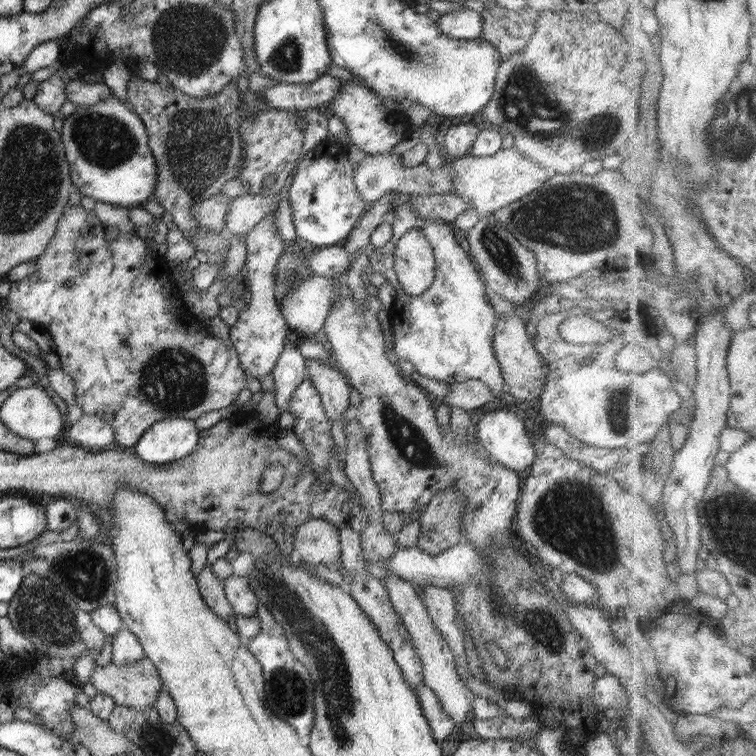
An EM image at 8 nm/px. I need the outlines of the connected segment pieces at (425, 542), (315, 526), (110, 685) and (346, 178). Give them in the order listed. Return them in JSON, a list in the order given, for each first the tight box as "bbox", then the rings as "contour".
[{"bbox":[416,487,463,556],"contour":[[[450,487],[439,490],[423,508],[418,521],[421,524],[416,546],[436,556],[461,539],[461,514],[463,496]]]},{"bbox":[293,519,339,565],"contour":[[[310,519],[296,527],[293,534],[294,555],[310,565],[339,561],[339,528],[324,519]]]},{"bbox":[90,657,163,710],"contour":[[[145,657],[122,668],[114,666],[112,661],[106,666],[96,666],[90,674],[90,683],[98,693],[111,696],[115,704],[138,710],[154,705],[163,689],[155,664]]]},{"bbox":[288,140,370,247],"contour":[[[327,140],[302,156],[288,192],[298,240],[309,247],[329,247],[342,244],[348,238],[370,206],[357,191],[354,168],[347,147]]]}]

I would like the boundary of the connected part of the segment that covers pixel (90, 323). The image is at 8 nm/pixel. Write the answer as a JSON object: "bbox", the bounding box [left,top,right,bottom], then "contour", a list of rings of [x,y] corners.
{"bbox":[6,204,247,447],"contour":[[[68,204],[62,212],[62,217],[57,224],[57,231],[46,249],[41,254],[36,263],[37,271],[31,276],[20,280],[20,282],[12,282],[10,293],[6,297],[9,302],[9,310],[16,312],[21,320],[30,320],[44,331],[50,333],[52,342],[56,346],[56,354],[60,360],[60,368],[69,374],[74,380],[75,391],[74,400],[76,404],[82,408],[83,415],[100,416],[106,418],[106,422],[114,429],[114,447],[133,447],[138,439],[156,422],[162,422],[166,418],[184,418],[186,420],[195,421],[201,415],[212,412],[212,410],[220,410],[226,408],[236,402],[238,394],[247,387],[246,374],[242,370],[241,362],[237,350],[234,348],[230,339],[221,339],[203,329],[203,324],[190,315],[182,303],[181,294],[178,290],[176,282],[164,282],[166,274],[175,274],[174,269],[169,266],[158,266],[158,260],[152,258],[154,252],[148,254],[148,249],[143,238],[135,234],[119,235],[118,240],[106,241],[104,239],[107,227],[104,226],[94,211],[86,211],[81,205],[72,206]]]}

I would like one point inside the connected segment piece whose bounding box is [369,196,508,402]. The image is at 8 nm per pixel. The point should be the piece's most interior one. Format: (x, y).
(447, 332)

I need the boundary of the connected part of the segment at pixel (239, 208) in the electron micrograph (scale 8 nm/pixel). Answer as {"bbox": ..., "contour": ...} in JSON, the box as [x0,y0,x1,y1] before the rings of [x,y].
{"bbox":[224,195,280,236],"contour":[[[250,195],[230,199],[228,214],[224,221],[224,234],[246,236],[268,214],[279,208],[280,196]]]}

